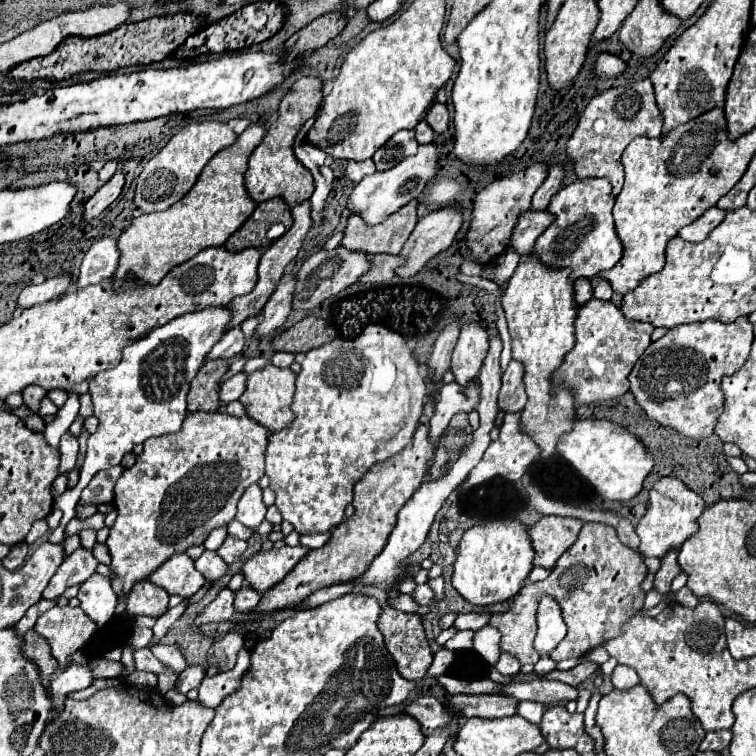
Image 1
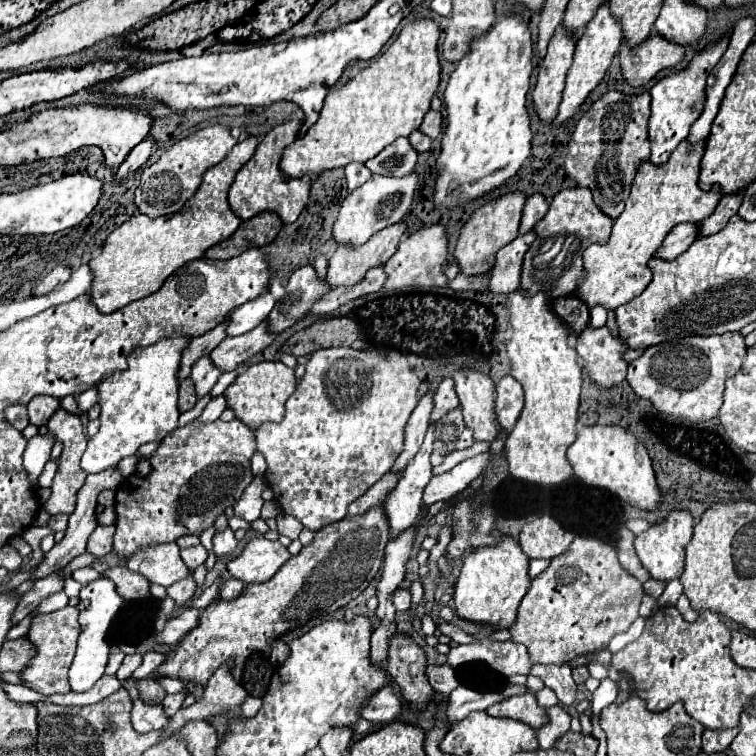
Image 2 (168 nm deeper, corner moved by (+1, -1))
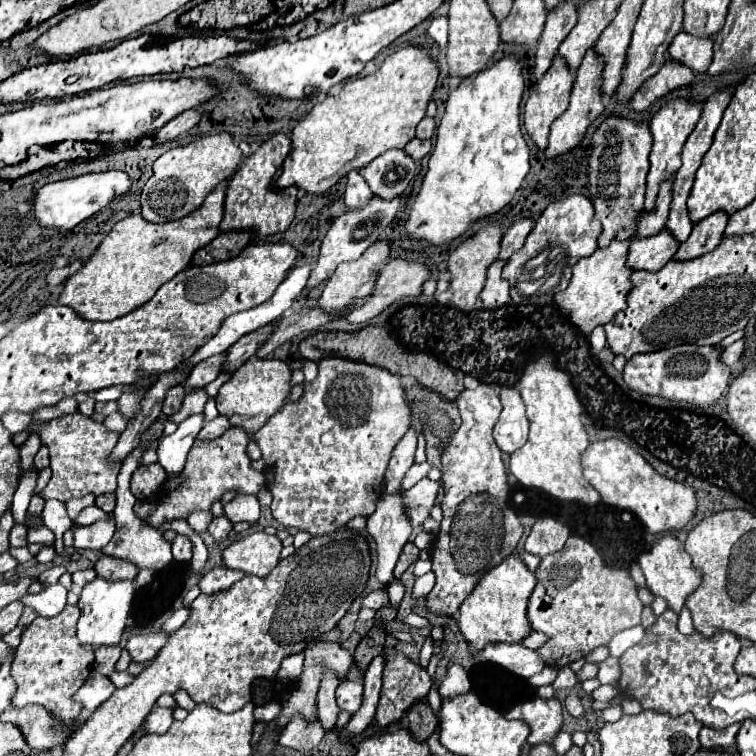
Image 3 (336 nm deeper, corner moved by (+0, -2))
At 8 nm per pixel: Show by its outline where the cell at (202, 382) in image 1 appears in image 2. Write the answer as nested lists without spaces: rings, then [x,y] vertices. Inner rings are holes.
[[[190,377],[182,379],[180,383],[180,399],[178,399],[178,409],[180,411],[190,411],[196,405],[198,397],[194,393],[194,381],[190,381]]]

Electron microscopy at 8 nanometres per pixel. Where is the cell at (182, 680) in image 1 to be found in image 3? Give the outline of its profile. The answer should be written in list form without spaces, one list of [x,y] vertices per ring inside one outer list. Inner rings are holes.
[[[153,708],[147,716],[145,724],[141,726],[143,734],[163,734],[169,730],[173,722],[173,710],[171,708]]]

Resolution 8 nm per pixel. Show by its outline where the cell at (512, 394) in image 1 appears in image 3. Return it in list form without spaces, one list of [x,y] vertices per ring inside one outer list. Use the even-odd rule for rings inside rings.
[[[503,386],[501,404],[503,412],[493,428],[493,438],[501,452],[513,454],[517,448],[521,448],[527,442],[529,420],[525,416],[525,406],[517,388]]]

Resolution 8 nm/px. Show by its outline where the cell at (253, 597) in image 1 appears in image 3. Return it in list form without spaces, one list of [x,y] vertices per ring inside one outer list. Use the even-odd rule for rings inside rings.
[[[213,568],[209,572],[203,574],[203,578],[199,580],[201,592],[203,594],[217,594],[223,592],[227,588],[231,588],[235,582],[239,582],[245,574],[239,570],[231,570],[231,568]]]

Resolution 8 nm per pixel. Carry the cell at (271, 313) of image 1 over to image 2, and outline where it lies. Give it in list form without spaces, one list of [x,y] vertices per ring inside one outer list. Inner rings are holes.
[[[268,319],[258,325],[258,329],[252,329],[250,333],[244,333],[240,337],[226,337],[212,353],[212,361],[222,367],[224,371],[236,369],[242,361],[248,361],[262,349],[266,349],[276,339],[276,333],[270,333]]]

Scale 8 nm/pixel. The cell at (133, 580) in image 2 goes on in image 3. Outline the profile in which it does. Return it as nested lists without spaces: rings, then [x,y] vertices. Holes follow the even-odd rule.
[[[101,556],[93,568],[97,576],[105,580],[135,580],[139,572],[139,568],[133,562],[127,562],[123,558],[107,558],[107,556]]]

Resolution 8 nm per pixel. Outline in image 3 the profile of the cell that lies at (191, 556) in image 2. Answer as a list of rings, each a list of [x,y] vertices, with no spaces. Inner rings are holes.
[[[177,534],[175,540],[171,542],[173,548],[173,558],[177,562],[189,562],[191,560],[191,540],[183,534]]]

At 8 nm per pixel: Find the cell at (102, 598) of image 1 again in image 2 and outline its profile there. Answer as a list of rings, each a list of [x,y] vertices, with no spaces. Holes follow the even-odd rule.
[[[100,577],[100,579],[82,587],[80,605],[78,605],[78,609],[80,609],[80,619],[78,621],[80,621],[82,633],[78,637],[78,651],[76,651],[74,663],[70,667],[70,687],[72,687],[72,691],[78,691],[78,693],[88,691],[104,675],[108,653],[110,653],[110,647],[106,643],[106,633],[108,633],[108,627],[110,627],[114,615],[118,613],[120,605],[122,605],[122,597],[118,595],[116,585],[106,577]]]

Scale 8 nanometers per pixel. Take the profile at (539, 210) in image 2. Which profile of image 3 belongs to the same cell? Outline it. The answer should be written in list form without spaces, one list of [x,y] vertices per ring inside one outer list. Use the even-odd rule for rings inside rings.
[[[529,218],[527,220],[517,220],[505,232],[505,236],[501,240],[501,252],[499,252],[497,260],[509,260],[509,256],[523,246],[523,242],[525,242],[527,234],[531,232],[531,228],[533,228],[533,220],[529,220]]]

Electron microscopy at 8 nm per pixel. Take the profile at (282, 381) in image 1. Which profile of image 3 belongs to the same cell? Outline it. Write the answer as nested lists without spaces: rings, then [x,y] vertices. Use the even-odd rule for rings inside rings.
[[[253,356],[219,388],[215,402],[219,414],[227,416],[231,426],[239,426],[249,436],[253,436],[273,414],[281,410],[289,392],[291,392],[291,368],[287,366],[287,362],[261,360]]]

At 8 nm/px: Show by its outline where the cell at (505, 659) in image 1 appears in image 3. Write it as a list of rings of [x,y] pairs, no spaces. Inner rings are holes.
[[[491,644],[485,650],[475,652],[475,658],[499,664],[521,678],[531,678],[545,668],[541,656],[523,644]]]

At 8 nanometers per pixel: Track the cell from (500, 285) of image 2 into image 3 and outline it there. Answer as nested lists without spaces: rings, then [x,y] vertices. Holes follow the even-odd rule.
[[[493,262],[493,264],[489,266],[487,282],[485,282],[485,288],[481,290],[483,308],[501,308],[501,306],[511,304],[509,284],[501,278],[503,266],[505,266],[505,262]]]

